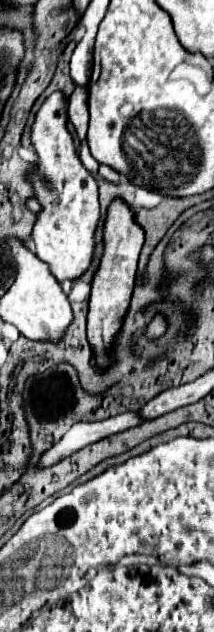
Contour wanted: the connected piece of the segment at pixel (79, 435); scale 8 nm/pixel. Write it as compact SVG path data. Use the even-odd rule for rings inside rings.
M135 413L115 415L115 417L109 417L109 419L103 419L103 421L95 421L95 423L75 423L53 447L43 451L43 455L39 459L39 469L51 467L51 465L59 463L61 459L73 455L75 451L83 449L85 445L91 445L99 439L105 439L113 433L127 431L127 429L137 427L141 423L143 421Z

